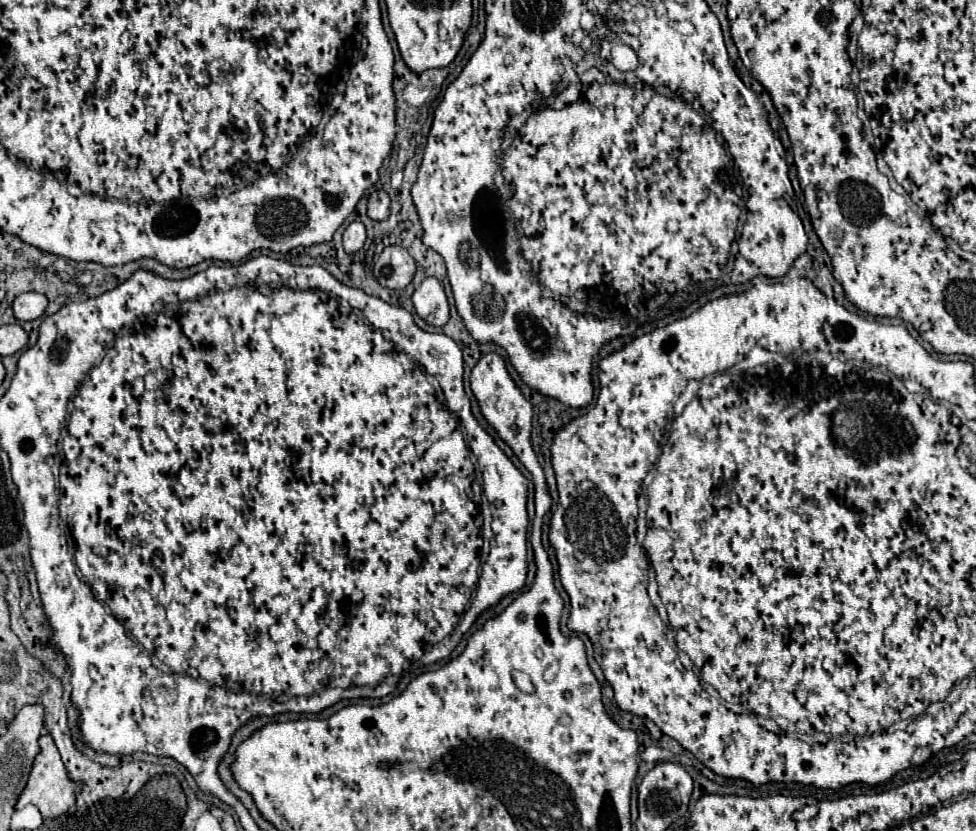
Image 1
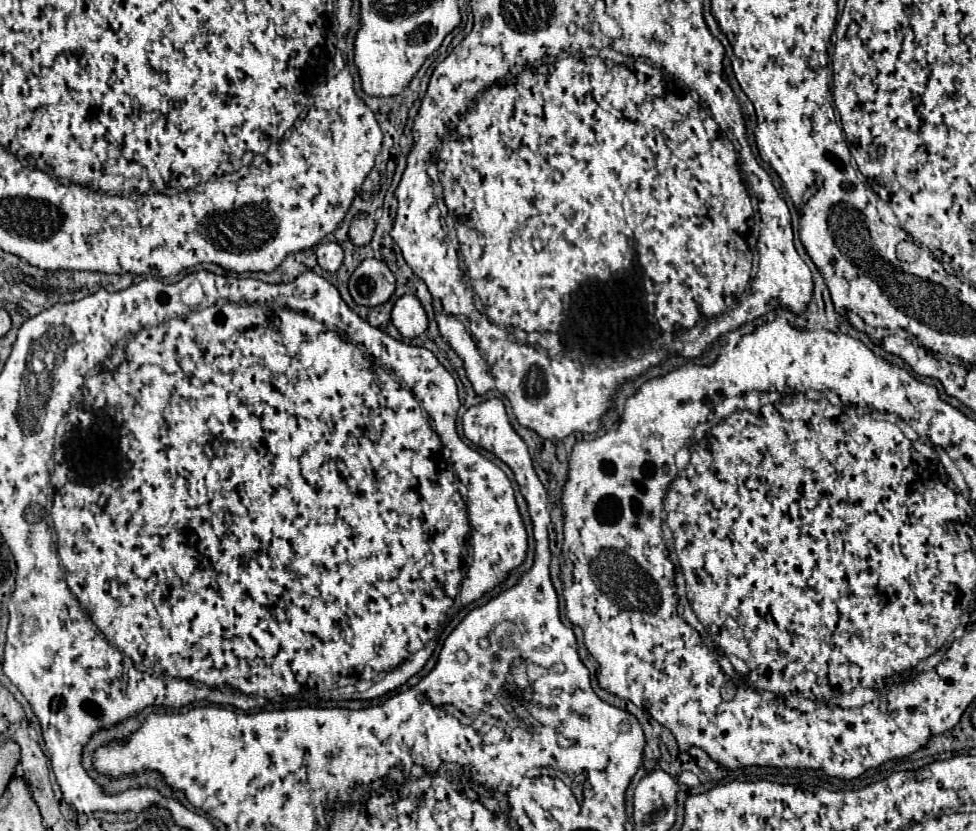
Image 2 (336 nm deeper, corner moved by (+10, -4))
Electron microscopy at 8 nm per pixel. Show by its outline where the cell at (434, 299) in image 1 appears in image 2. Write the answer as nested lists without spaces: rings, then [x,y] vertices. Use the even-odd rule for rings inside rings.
[[[403,295],[395,301],[391,311],[391,323],[403,337],[419,337],[427,331],[427,315],[413,295]]]

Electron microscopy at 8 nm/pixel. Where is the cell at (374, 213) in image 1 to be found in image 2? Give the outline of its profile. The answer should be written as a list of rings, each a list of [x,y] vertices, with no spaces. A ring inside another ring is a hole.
[[[359,213],[353,217],[351,227],[349,227],[349,239],[355,247],[363,247],[371,241],[375,229],[375,221],[367,213]]]

